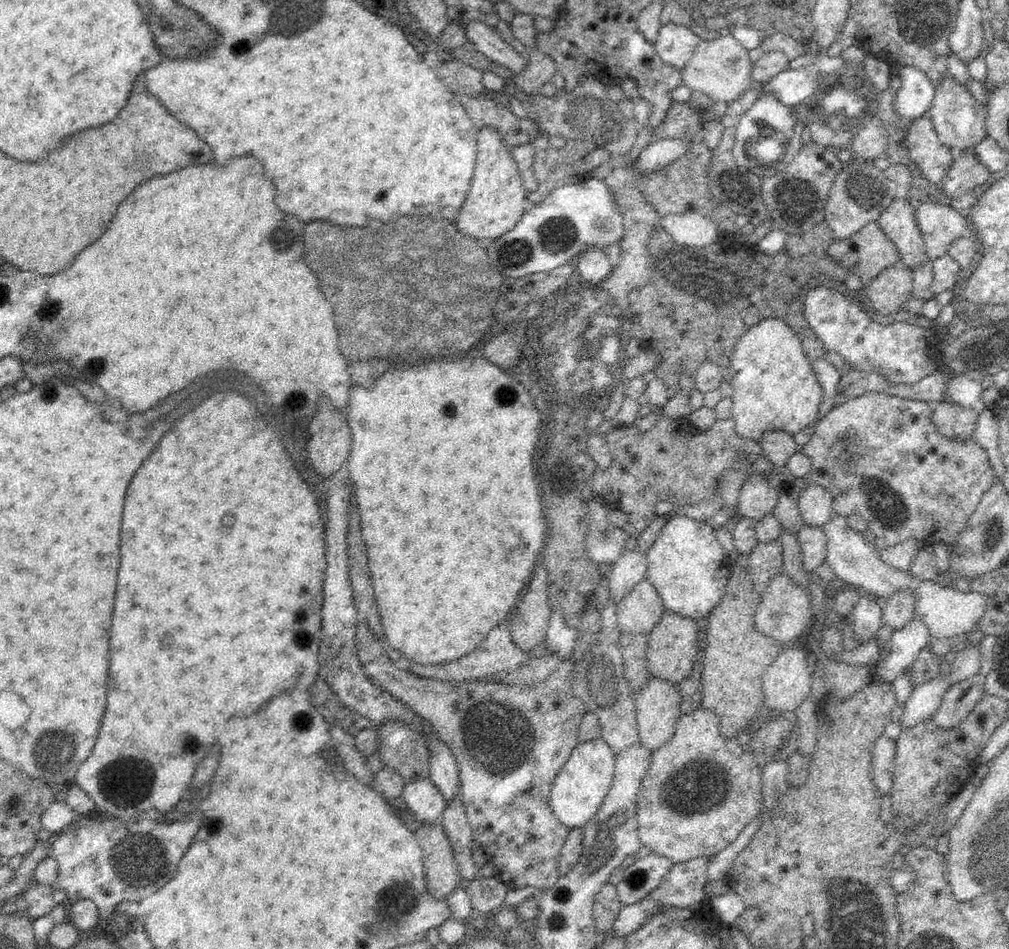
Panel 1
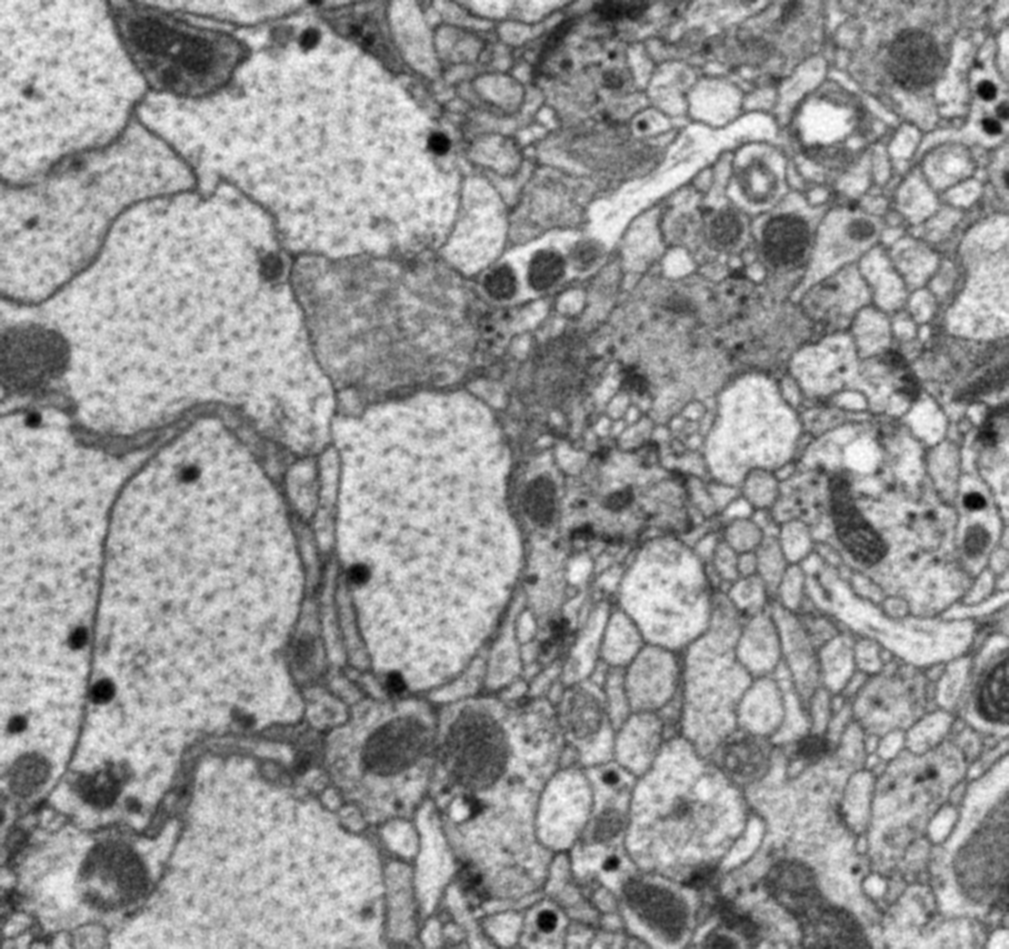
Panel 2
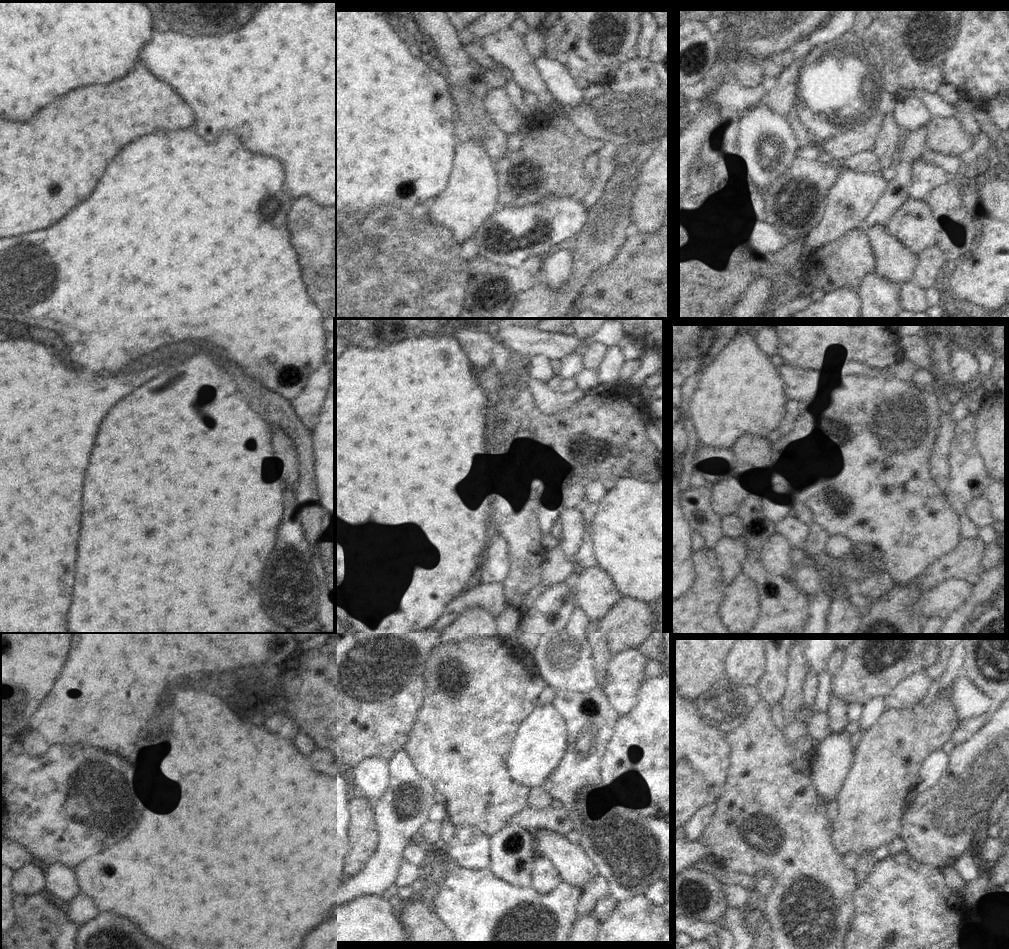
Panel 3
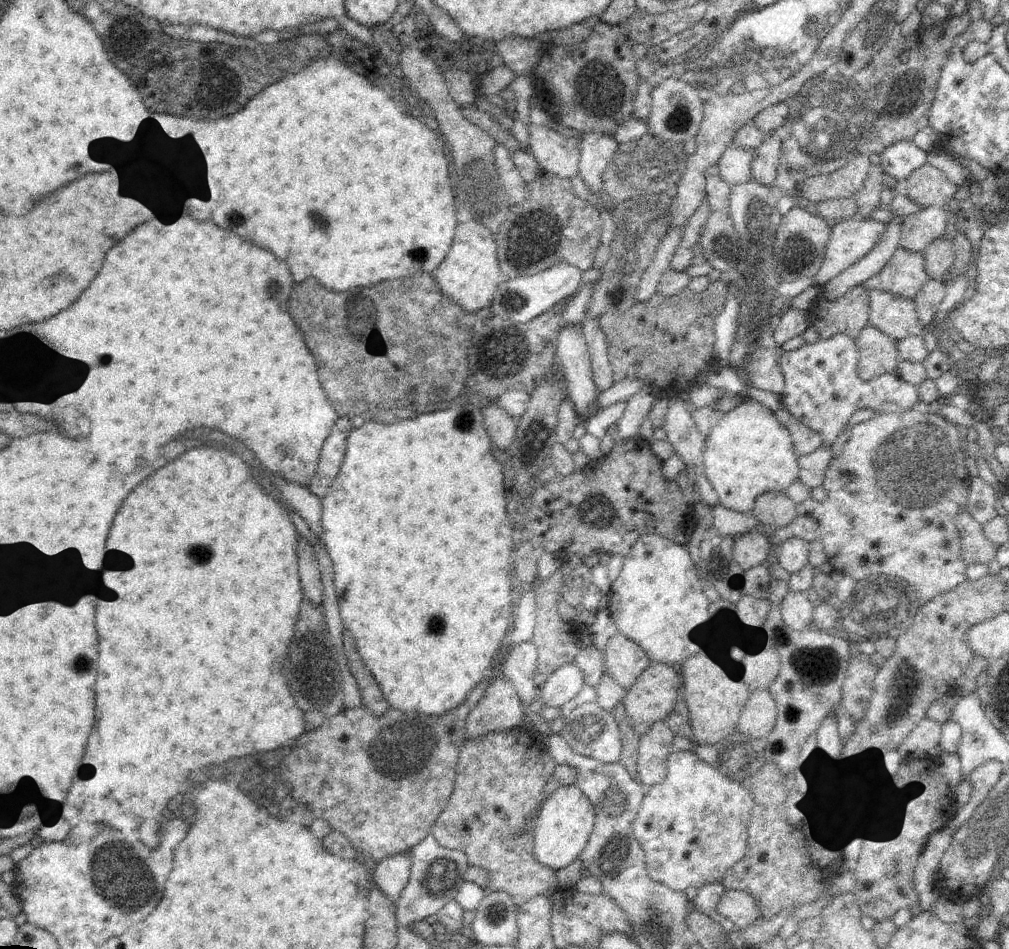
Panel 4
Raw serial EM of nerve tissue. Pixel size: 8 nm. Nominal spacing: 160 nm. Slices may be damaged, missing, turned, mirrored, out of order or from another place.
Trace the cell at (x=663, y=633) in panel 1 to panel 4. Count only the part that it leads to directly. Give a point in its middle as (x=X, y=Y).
(x=651, y=698)

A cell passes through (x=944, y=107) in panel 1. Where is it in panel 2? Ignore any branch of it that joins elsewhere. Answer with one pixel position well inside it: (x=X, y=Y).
(x=946, y=167)

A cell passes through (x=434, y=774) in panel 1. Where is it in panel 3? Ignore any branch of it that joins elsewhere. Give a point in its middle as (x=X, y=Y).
(x=405, y=807)

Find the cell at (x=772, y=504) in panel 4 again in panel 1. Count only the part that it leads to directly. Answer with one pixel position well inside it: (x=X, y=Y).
(x=777, y=446)

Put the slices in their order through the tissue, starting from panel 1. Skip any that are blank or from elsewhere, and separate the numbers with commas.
1, 2, 3, 4

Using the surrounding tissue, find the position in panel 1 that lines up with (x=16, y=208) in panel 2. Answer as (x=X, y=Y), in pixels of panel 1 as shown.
(x=28, y=197)

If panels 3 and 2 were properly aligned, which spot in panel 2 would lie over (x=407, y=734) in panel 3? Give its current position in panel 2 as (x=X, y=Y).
(x=431, y=811)

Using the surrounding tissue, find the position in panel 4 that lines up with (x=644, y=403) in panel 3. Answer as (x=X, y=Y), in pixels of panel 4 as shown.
(x=663, y=460)

